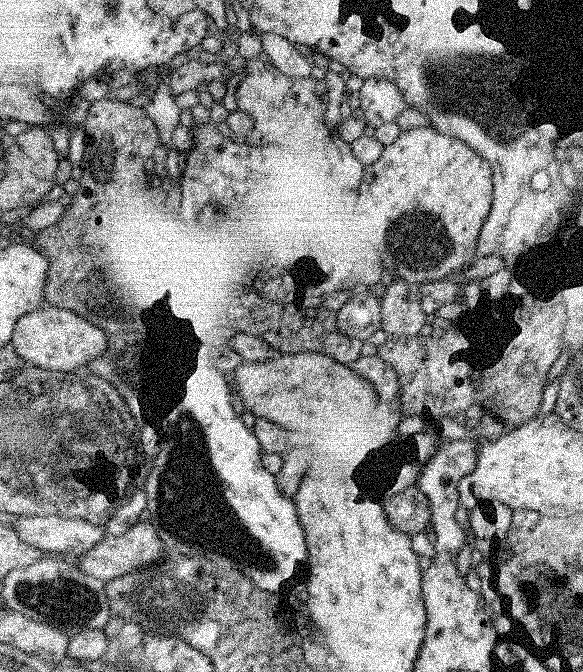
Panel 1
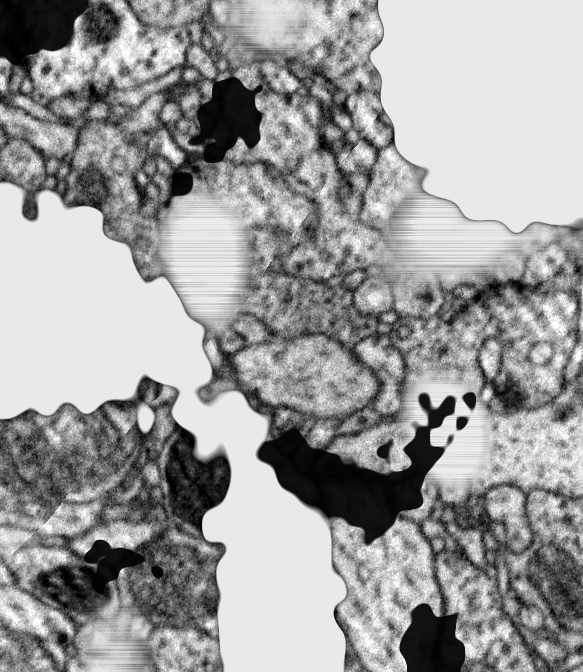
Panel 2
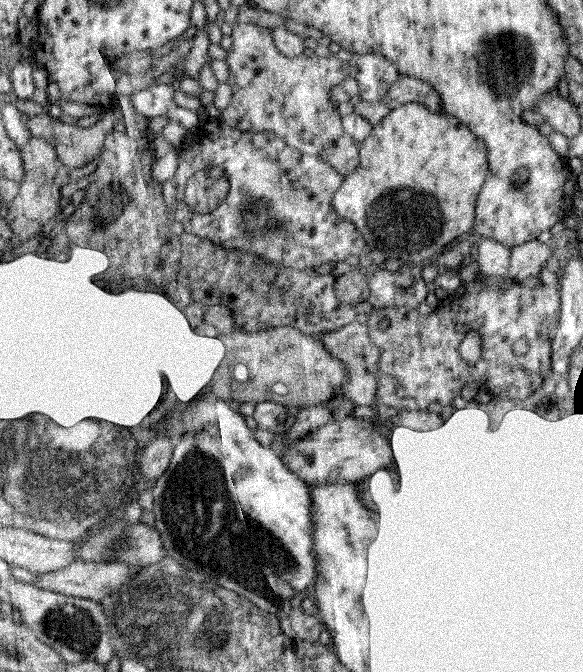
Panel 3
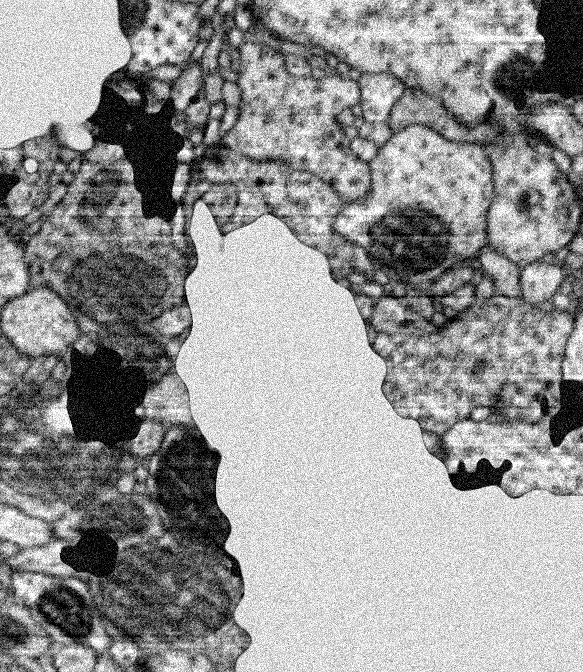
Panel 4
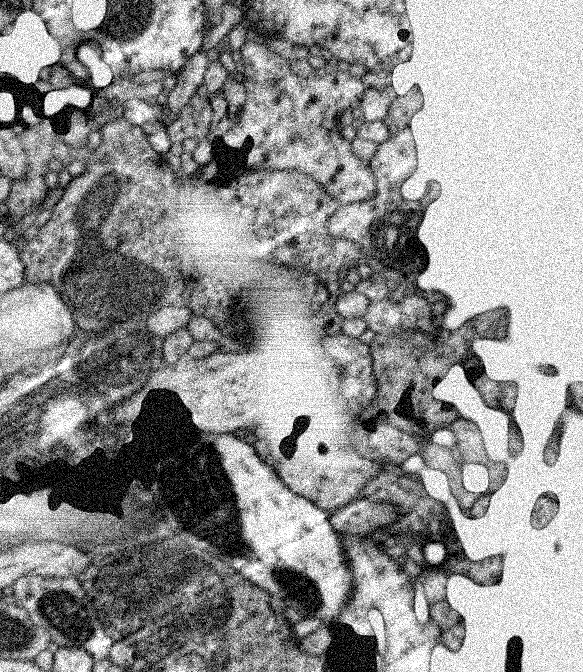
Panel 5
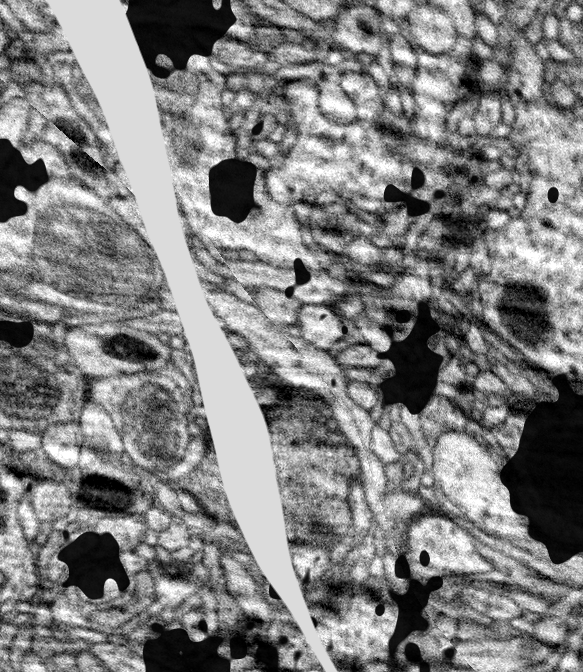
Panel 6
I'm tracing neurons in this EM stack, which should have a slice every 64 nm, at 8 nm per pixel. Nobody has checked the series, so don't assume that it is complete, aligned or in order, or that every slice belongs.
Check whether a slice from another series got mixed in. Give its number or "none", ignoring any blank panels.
6

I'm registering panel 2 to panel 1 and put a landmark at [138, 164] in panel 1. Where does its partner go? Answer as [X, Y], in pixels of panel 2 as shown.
[125, 180]

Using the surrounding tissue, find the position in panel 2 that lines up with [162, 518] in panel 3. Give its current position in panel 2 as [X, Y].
[168, 481]

